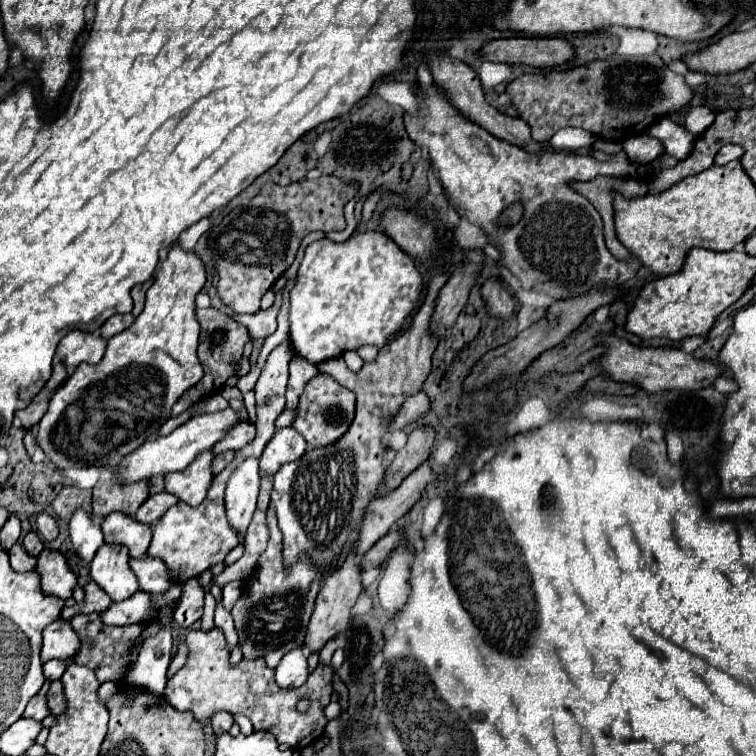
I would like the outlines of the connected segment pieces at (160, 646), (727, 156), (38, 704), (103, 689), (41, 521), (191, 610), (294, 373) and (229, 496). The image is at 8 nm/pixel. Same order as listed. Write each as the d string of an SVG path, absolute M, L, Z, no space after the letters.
M158 614L158 620L164 624L164 628L156 636L150 636L142 644L138 662L132 670L132 674L126 678L128 684L140 684L156 696L160 696L166 688L166 682L168 682L166 672L168 672L170 658L172 658L170 656L170 650L172 650L170 616L160 616Z
M728 144L728 146L724 146L724 148L720 148L720 152L716 154L716 164L726 164L726 162L730 162L730 160L736 160L736 158L740 158L744 154L744 148L742 146L734 146L734 144Z
M46 680L44 686L40 688L40 692L28 702L26 710L24 710L24 718L34 718L38 722L42 722L48 716L48 702L46 702L46 692L50 688L50 682Z
M104 682L104 684L100 684L100 688L98 688L98 698L100 698L102 704L108 704L108 700L110 700L116 692L118 692L118 684L116 684L116 682Z
M40 512L36 524L38 524L40 536L42 536L46 542L50 542L50 540L54 540L54 538L58 536L58 524L56 524L56 520L54 520L48 512Z
M198 578L186 580L182 584L182 596L178 600L178 606L172 614L172 620L178 626L192 626L196 620L200 620L204 608L204 588L198 582Z
M295 355L289 363L288 390L286 390L286 408L296 408L300 394L304 392L308 380L318 374L318 368L306 359Z
M248 458L230 476L226 486L226 516L238 536L246 534L246 528L256 510L258 490L260 490L258 460Z

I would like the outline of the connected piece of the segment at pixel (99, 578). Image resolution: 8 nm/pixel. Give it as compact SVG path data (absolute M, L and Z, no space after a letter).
M102 544L90 564L92 580L114 600L122 602L138 590L138 582L128 564L128 548L122 544Z

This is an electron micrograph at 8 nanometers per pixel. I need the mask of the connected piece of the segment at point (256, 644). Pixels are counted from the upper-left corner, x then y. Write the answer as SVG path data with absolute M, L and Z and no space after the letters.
M268 508L268 528L270 528L270 540L256 566L256 580L248 582L242 590L240 600L232 608L234 626L242 644L244 658L262 656L266 658L266 664L270 668L276 668L282 656L294 648L304 646L304 632L308 618L312 614L312 606L318 594L318 576L316 568L308 562L306 556L302 556L294 568L284 570L282 564L282 533L276 524L274 508Z

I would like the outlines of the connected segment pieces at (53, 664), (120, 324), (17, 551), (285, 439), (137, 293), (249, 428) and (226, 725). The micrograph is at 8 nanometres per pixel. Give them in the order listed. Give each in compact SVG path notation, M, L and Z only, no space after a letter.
M48 660L44 664L44 676L48 680L58 680L64 674L64 670L66 670L66 664L60 662L60 660Z
M116 314L116 316L108 318L108 320L102 324L100 334L102 334L104 338L112 338L114 334L126 330L132 322L134 322L134 316L132 316L132 314Z
M16 542L16 544L8 550L8 554L10 554L10 566L12 566L16 572L28 572L28 570L34 570L34 568L36 568L36 556L28 554L20 542Z
M292 426L280 428L260 456L260 472L266 476L274 476L282 464L298 460L304 450L306 440Z
M144 282L144 284L132 288L132 300L134 300L132 314L134 314L134 316L138 316L138 314L142 312L142 308L144 308L144 296L146 296L146 290L150 288L150 284L152 284L152 282Z
M242 422L242 424L236 424L214 448L212 452L214 454L220 454L220 452L226 452L226 450L240 450L244 448L246 444L250 444L256 436L256 426L252 422Z
M218 712L218 714L212 716L214 732L228 732L232 728L232 724L234 724L234 718L228 712Z

